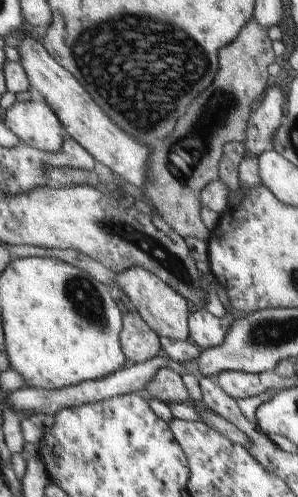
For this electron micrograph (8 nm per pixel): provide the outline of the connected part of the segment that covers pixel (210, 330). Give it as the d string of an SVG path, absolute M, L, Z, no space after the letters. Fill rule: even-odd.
M205 308L193 309L189 319L190 340L202 349L218 346L224 340L227 328L236 317L236 314L228 309L222 318L214 317Z

